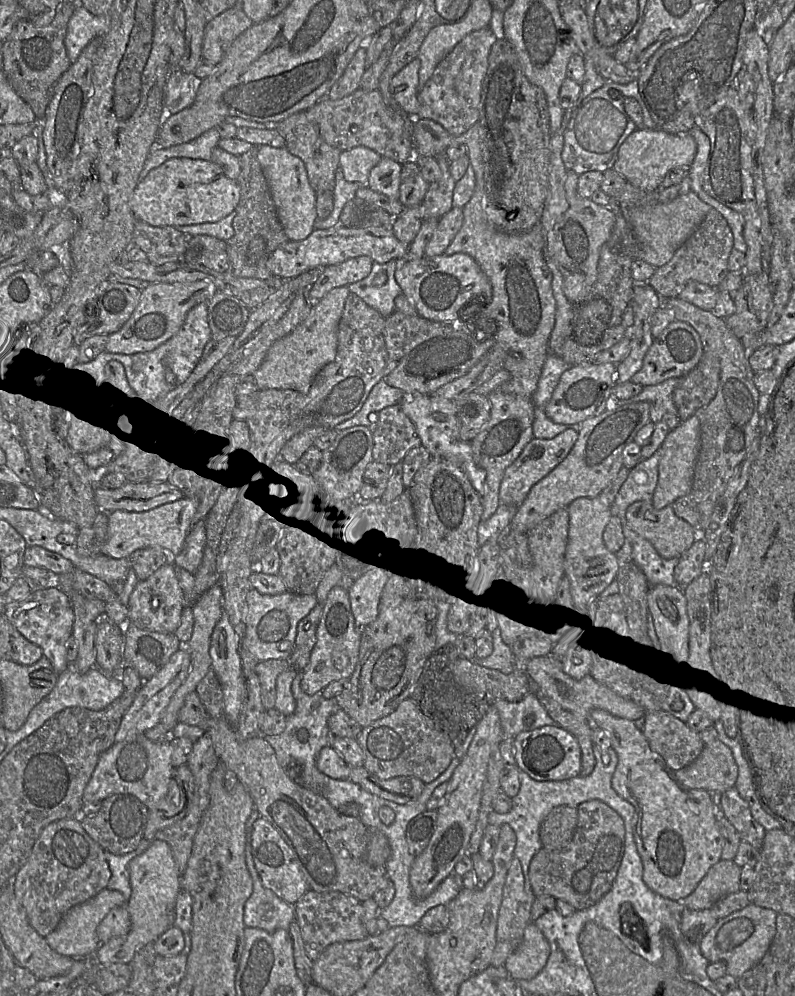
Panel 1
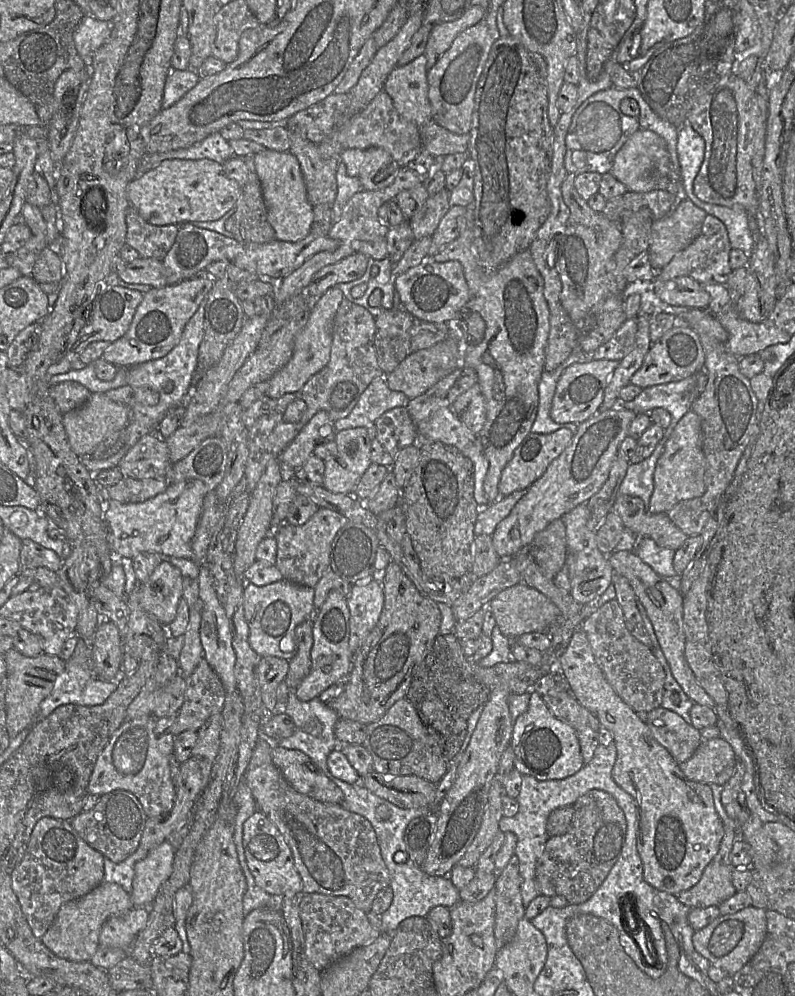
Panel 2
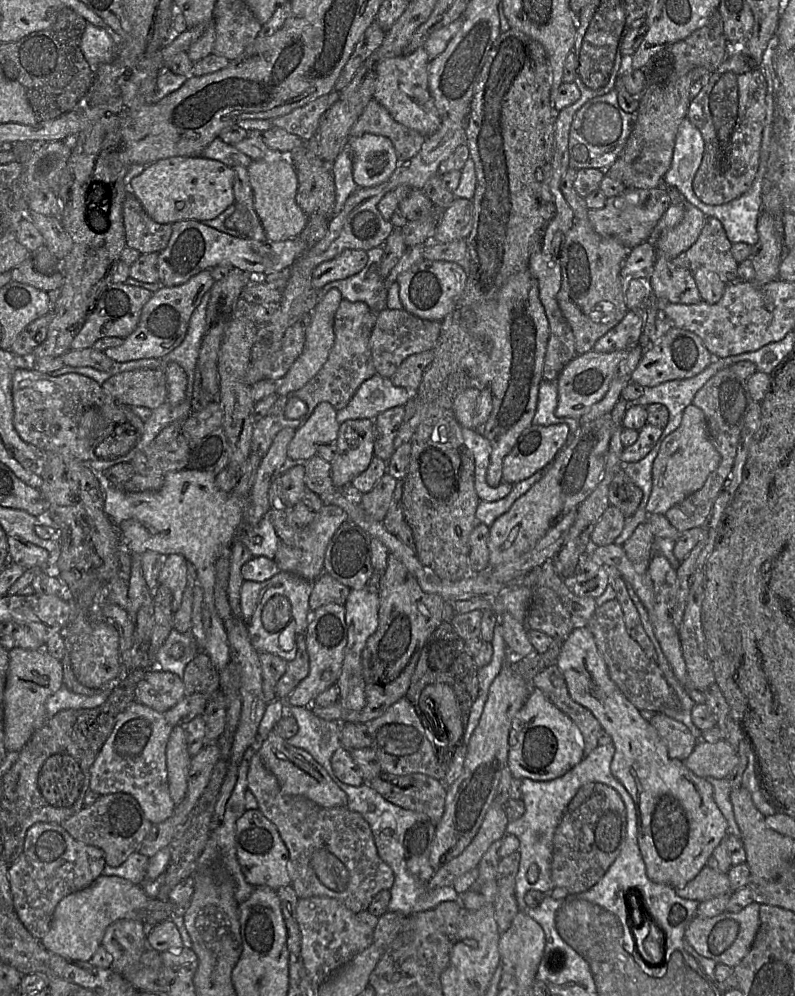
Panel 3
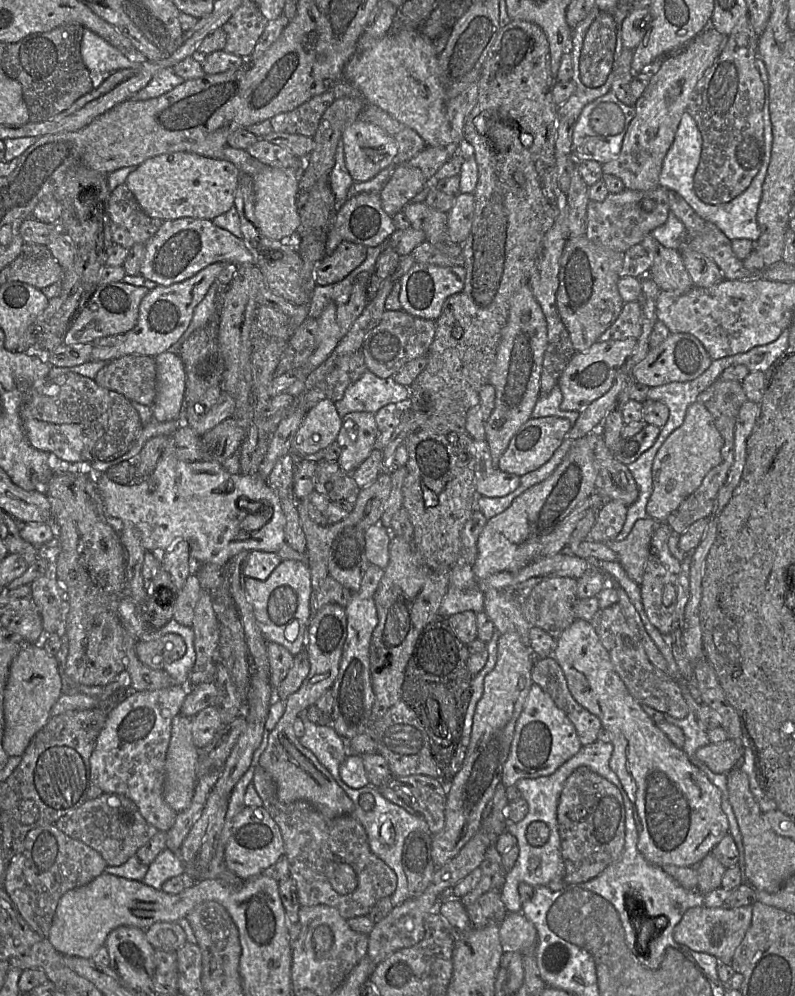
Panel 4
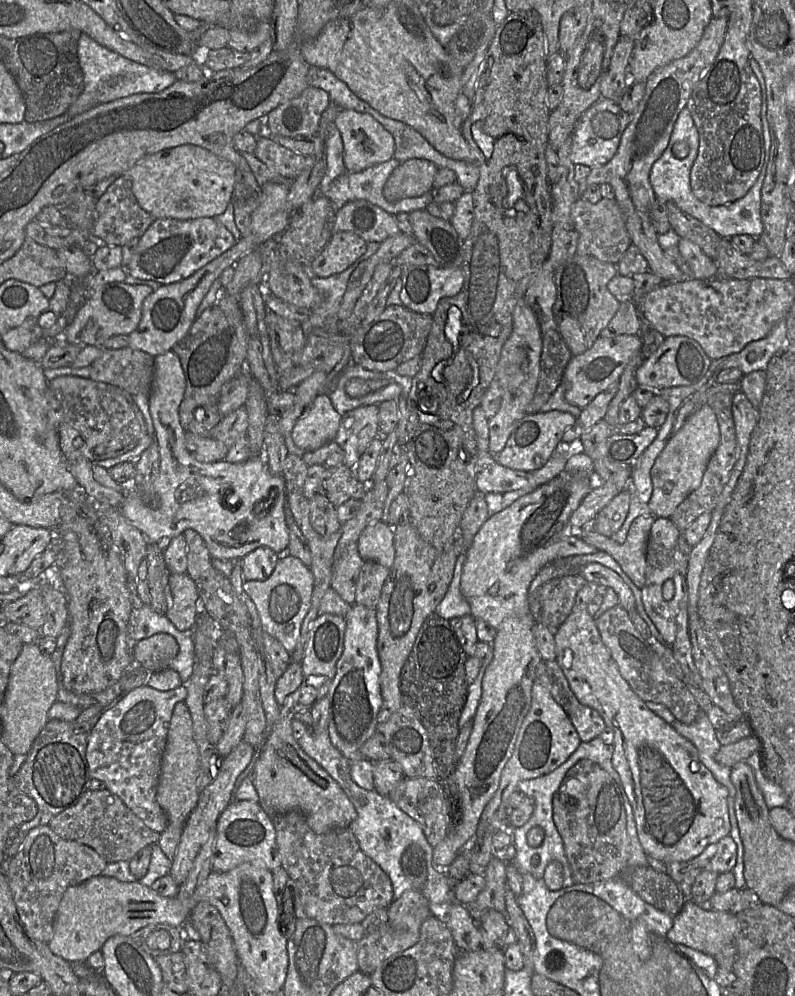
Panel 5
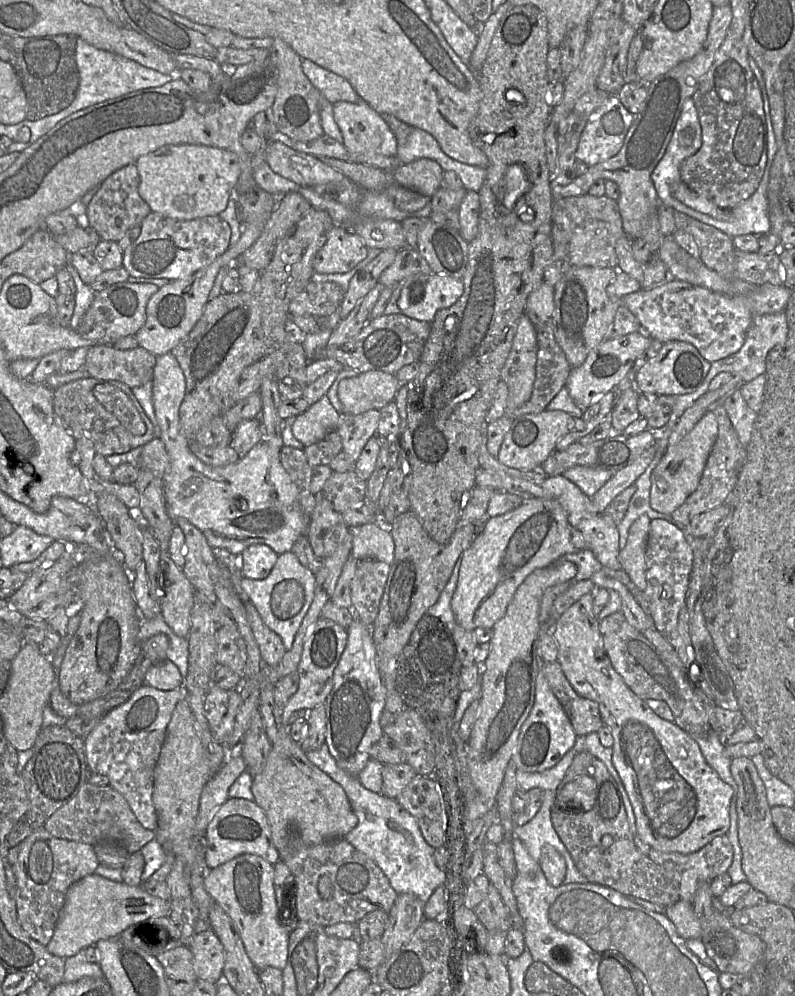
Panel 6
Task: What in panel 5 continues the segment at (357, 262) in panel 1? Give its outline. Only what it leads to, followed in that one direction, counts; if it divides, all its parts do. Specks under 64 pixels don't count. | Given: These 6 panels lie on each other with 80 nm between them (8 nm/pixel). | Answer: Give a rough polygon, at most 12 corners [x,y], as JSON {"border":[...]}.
{"border":[[333,233],[309,266],[328,278],[346,271],[367,243]]}

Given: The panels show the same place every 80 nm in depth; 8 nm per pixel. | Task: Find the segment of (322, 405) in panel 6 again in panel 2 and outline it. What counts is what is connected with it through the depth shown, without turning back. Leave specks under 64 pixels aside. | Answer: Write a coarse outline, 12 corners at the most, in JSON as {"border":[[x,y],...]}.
{"border":[[317,412],[284,449],[285,469],[297,469],[315,446],[337,433]]}

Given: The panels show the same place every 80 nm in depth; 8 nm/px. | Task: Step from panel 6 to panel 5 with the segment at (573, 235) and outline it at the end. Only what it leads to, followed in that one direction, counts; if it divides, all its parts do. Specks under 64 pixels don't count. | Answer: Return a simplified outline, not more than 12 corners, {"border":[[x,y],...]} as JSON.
{"border":[[580,197],[577,254],[618,264],[632,244],[615,198]]}

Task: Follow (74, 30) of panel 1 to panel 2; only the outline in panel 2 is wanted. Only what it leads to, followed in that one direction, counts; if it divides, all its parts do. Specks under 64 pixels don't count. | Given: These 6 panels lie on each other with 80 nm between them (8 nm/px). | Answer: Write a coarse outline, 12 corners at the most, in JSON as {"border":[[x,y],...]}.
{"border":[[84,15],[74,33],[88,61],[109,39],[112,21]]}

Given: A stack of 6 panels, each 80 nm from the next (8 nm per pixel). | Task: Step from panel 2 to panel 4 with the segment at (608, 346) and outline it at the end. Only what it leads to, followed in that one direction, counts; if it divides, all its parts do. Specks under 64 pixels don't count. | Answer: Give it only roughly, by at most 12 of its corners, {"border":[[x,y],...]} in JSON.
{"border":[[626,302],[599,341],[638,339],[642,309]]}

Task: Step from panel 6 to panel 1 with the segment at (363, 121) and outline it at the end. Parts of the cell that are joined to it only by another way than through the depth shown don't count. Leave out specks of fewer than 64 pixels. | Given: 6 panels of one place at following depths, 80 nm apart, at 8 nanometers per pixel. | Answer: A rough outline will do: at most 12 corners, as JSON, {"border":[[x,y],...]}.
{"border":[[382,157],[365,185],[398,200],[401,164]]}

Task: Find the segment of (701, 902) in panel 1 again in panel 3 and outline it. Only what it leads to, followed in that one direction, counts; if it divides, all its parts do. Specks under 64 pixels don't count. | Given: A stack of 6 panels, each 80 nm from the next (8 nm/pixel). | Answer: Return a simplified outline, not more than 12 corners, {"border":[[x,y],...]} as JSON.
{"border":[[705,866],[680,897],[699,903],[731,893],[728,875]]}

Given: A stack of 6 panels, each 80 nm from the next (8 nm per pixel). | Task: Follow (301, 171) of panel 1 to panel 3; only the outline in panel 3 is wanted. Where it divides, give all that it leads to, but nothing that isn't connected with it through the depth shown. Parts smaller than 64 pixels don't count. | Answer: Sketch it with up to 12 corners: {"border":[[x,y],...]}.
{"border":[[288,156],[253,160],[254,209],[267,239],[298,238],[308,216],[296,202]]}

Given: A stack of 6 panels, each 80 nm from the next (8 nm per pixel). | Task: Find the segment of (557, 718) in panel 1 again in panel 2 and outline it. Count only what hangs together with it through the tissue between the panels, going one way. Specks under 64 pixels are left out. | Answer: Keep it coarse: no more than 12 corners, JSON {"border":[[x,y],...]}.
{"border":[[558,668],[533,685],[550,712],[575,730],[584,764],[598,718],[574,697]]}

